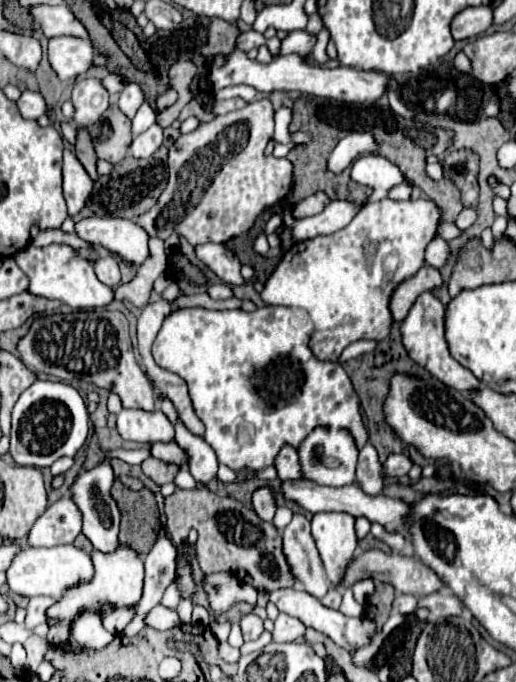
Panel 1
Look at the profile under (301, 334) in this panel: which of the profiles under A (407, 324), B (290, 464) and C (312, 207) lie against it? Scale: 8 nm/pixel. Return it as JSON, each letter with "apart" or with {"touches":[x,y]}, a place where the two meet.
{"A":"apart","B":{"touches":[280,449]},"C":"apart"}

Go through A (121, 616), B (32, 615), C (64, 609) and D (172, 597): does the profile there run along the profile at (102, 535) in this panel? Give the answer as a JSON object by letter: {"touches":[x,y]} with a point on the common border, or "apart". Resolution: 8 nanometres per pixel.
{"A":"apart","B":"apart","C":{"touches":[107,551]},"D":"apart"}

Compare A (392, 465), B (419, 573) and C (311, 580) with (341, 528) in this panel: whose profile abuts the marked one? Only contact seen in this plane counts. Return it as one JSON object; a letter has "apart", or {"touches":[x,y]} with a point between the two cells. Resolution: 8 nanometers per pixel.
{"A":"apart","B":{"touches":[346,569]},"C":{"touches":[319,554]}}

